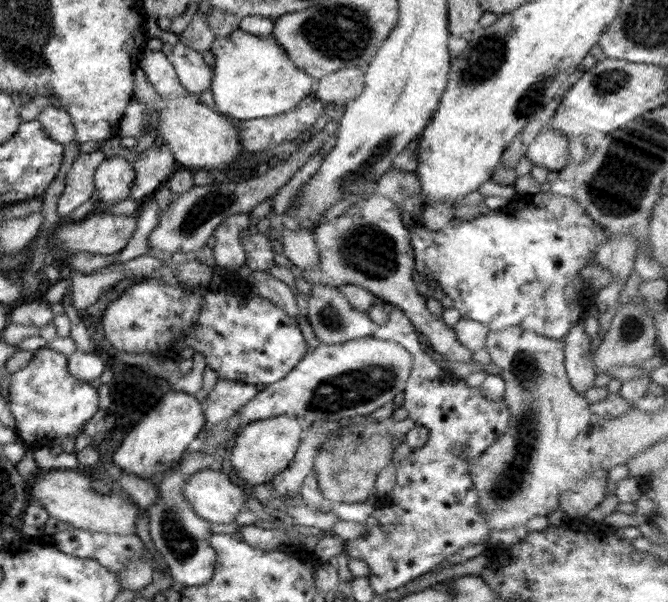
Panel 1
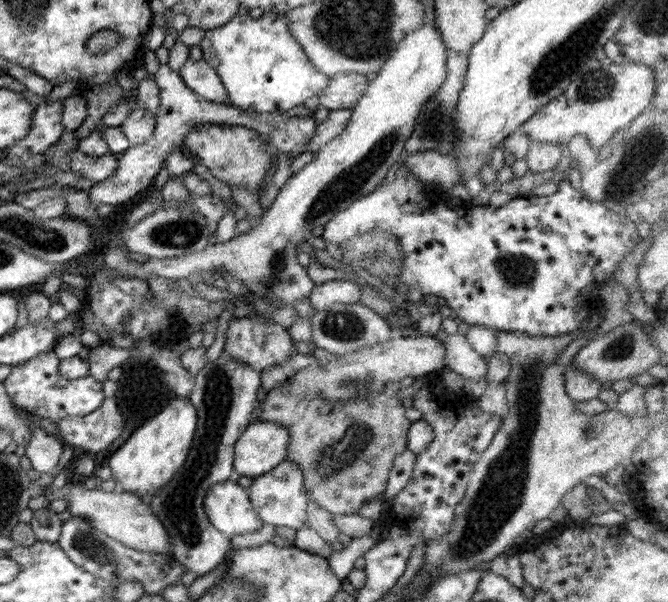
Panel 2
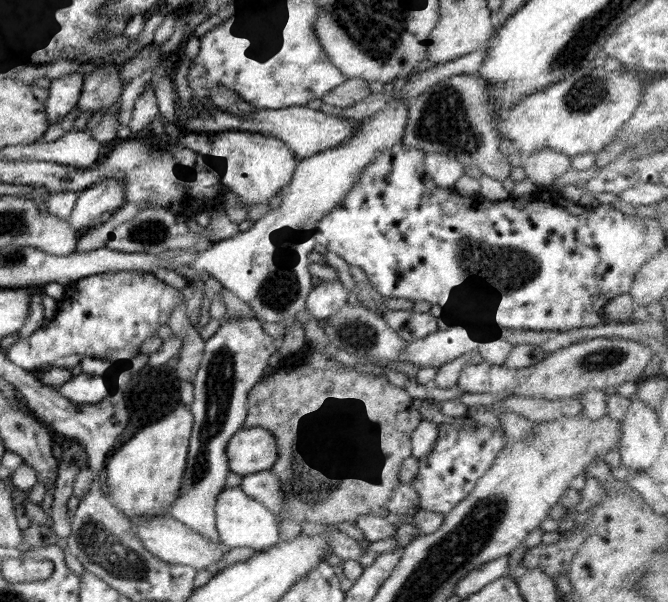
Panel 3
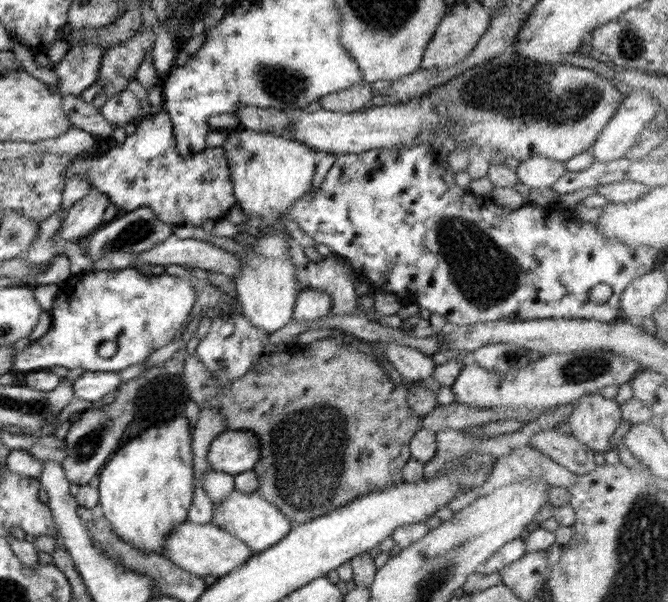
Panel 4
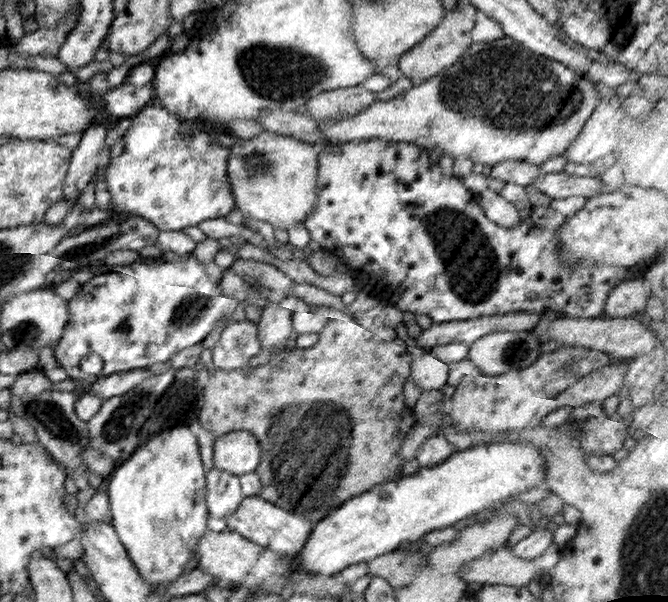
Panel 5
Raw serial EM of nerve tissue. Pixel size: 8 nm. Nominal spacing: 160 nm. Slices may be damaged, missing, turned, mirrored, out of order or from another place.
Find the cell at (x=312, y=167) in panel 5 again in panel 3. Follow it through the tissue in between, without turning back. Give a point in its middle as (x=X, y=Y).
(x=258, y=168)

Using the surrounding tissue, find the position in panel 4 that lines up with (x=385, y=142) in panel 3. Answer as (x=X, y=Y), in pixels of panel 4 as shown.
(x=385, y=142)

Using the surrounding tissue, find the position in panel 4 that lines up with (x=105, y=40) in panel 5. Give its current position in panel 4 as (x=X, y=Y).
(x=115, y=43)

